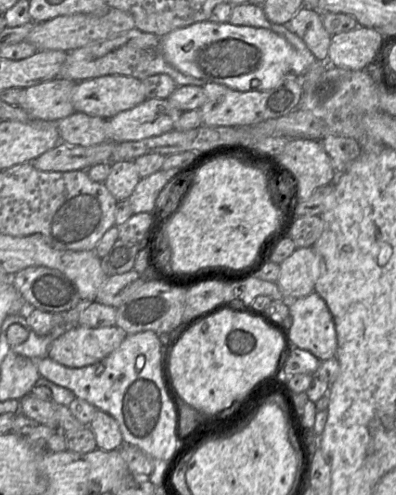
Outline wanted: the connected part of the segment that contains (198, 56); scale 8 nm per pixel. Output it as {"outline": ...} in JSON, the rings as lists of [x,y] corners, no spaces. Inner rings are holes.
{"outline":[[[201,21],[160,38],[160,53],[178,71],[237,91],[267,91],[291,72],[292,46],[265,28]]]}

